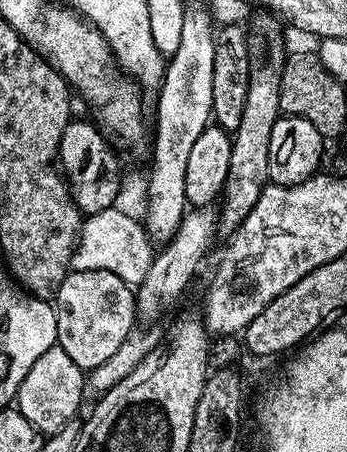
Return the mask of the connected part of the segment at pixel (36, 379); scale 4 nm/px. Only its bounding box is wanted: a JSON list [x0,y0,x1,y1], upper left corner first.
[16,348,84,435]

